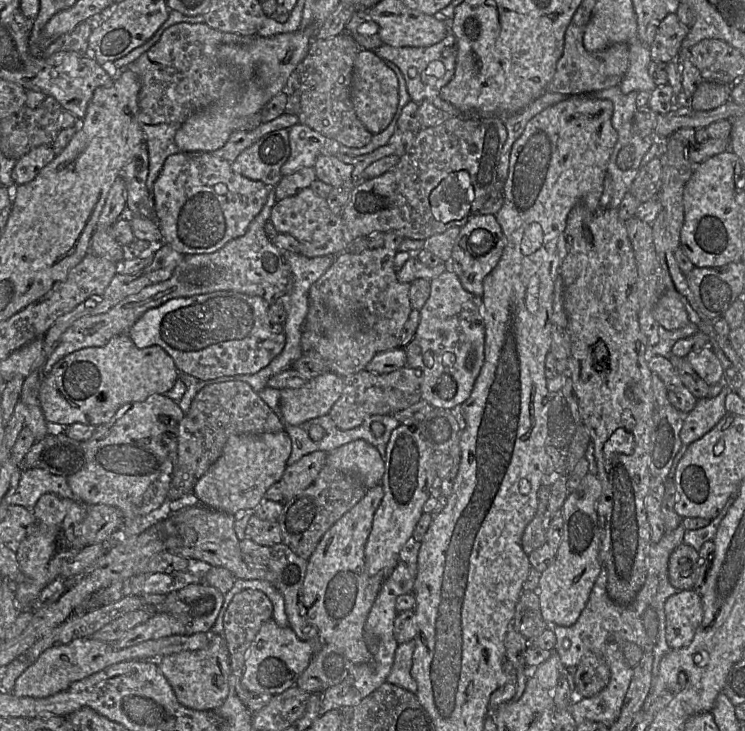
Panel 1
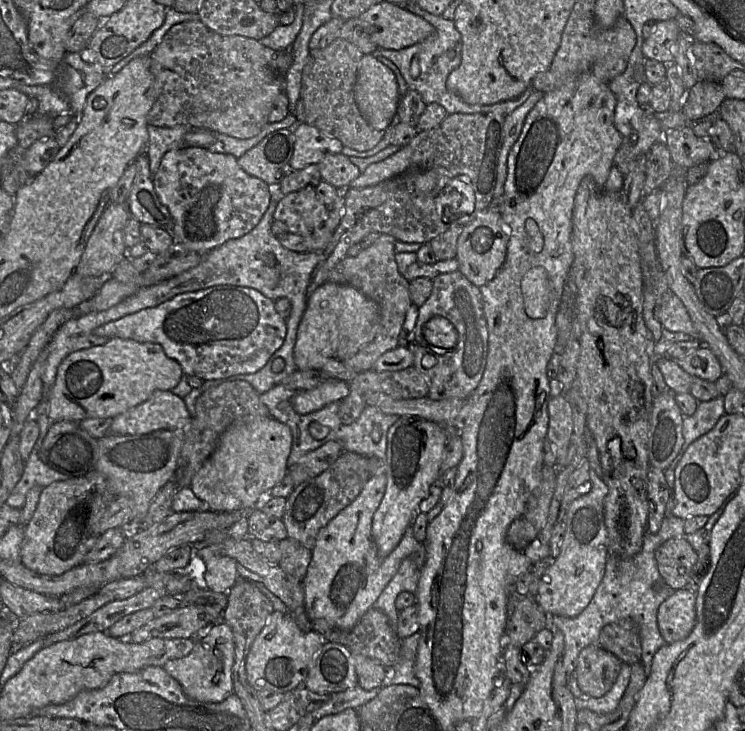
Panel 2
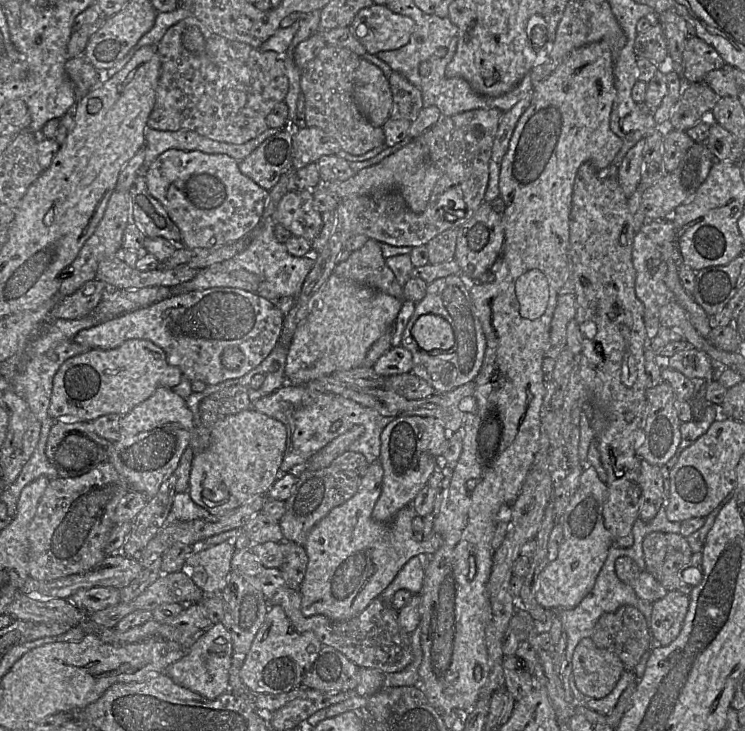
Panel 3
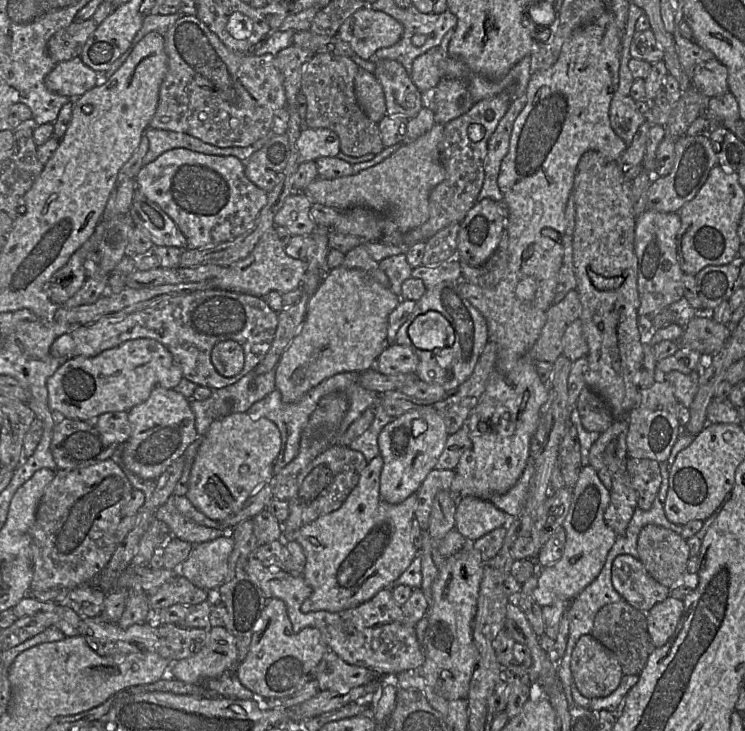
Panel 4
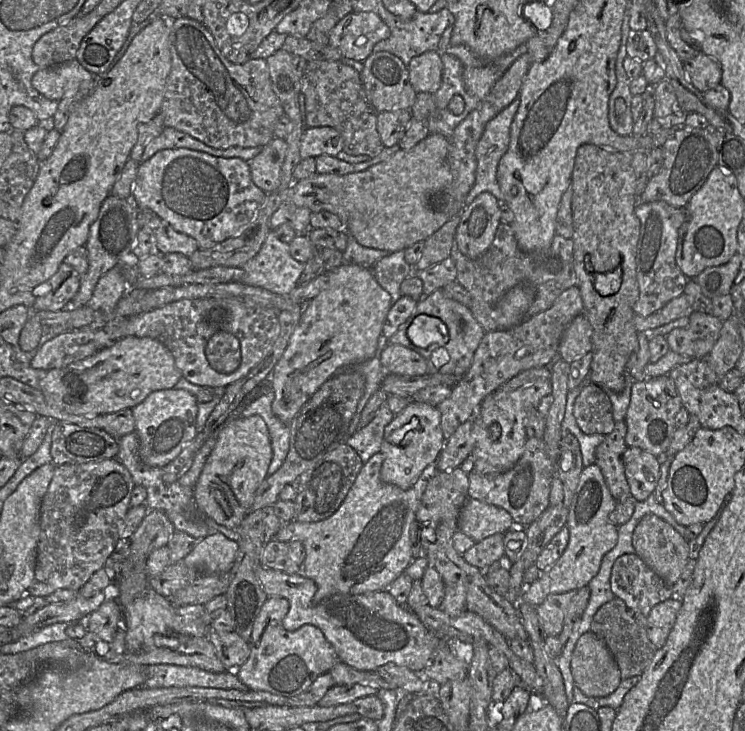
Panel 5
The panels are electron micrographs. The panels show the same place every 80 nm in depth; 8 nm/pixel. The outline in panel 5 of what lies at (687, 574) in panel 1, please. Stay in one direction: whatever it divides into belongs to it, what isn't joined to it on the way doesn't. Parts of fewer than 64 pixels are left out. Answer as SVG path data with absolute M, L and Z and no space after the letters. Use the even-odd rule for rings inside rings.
M647 514L638 522L633 531L632 544L635 553L668 585L679 579L689 560L688 541L655 514Z

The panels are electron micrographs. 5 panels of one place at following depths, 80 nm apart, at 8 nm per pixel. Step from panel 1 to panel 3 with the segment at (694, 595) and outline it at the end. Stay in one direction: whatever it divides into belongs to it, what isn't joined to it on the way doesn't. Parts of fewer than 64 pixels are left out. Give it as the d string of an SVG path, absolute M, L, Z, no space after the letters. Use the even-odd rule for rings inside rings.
M679 590L668 591L664 598L653 603L652 615L649 620L649 629L655 645L666 646L677 638L682 629L689 603L689 595Z

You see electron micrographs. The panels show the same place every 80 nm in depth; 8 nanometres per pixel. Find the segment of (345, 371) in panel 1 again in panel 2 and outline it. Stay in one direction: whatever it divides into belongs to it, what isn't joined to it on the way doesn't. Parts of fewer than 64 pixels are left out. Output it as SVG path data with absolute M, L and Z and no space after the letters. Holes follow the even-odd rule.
M380 234L371 246L362 249L356 256L346 256L342 259L328 276L327 282L352 286L375 301L380 308L379 330L373 340L352 357L340 360L357 373L371 370L382 354L399 346L399 334L405 321L406 313L412 305L409 293L410 281L400 274L395 261L396 241L390 235Z

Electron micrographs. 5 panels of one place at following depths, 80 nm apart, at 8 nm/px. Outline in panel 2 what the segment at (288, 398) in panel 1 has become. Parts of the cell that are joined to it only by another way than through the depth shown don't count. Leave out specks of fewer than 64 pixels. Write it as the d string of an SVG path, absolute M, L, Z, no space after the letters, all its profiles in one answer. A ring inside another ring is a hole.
M328 379L313 389L297 391L292 398L292 406L298 414L309 414L331 402L340 401L348 394L348 382Z

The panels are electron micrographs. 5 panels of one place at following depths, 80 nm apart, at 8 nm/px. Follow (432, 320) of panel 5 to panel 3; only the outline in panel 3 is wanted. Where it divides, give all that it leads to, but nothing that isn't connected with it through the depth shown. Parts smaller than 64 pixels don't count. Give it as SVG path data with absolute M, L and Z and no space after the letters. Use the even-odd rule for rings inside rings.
M436 314L420 316L412 328L412 336L418 346L426 352L446 351L456 342L451 324Z

